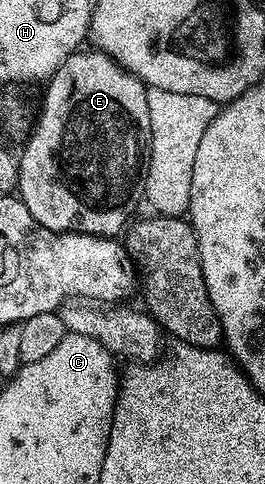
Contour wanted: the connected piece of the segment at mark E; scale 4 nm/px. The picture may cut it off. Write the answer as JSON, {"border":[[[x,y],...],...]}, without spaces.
{"border":[[[80,50],[73,53],[69,58],[65,58],[63,65],[46,81],[45,87],[47,87],[47,93],[43,96],[43,105],[37,108],[37,119],[34,121],[33,127],[26,137],[26,140],[28,139],[27,145],[24,146],[23,152],[20,151],[18,153],[19,183],[17,195],[29,210],[29,214],[33,214],[35,221],[49,230],[53,230],[54,232],[80,232],[86,236],[115,238],[128,227],[129,221],[136,215],[136,213],[134,214],[135,207],[138,206],[139,200],[141,204],[145,196],[143,182],[147,179],[149,140],[144,133],[143,136],[139,133],[139,128],[135,124],[141,124],[141,126],[149,125],[148,87],[134,72],[127,72],[123,69],[112,56],[106,56],[98,50],[87,51]]]}

